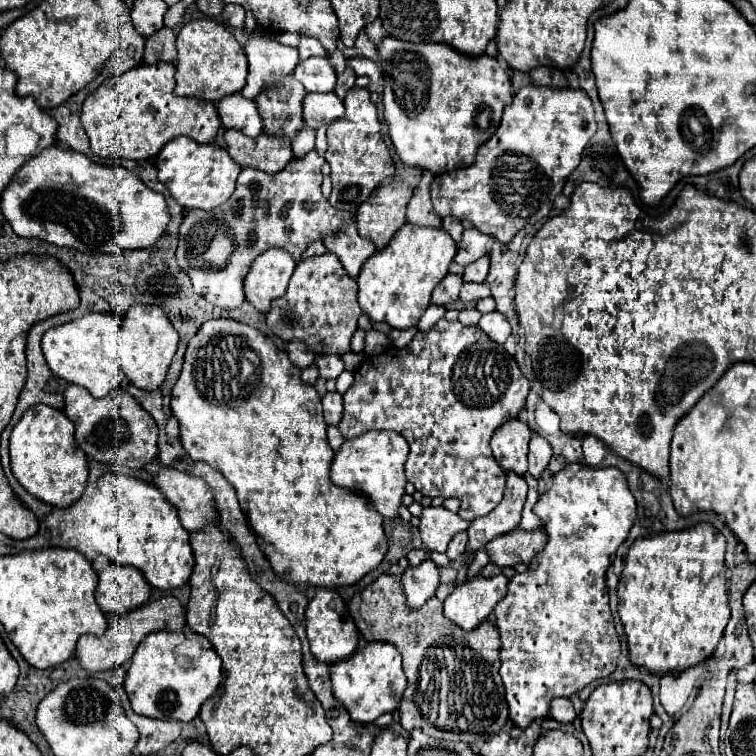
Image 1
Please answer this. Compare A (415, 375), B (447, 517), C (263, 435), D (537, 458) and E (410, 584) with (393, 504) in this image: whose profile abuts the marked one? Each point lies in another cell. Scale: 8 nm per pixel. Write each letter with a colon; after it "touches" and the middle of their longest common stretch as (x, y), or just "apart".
A: touches (398, 434)
B: apart
C: touches (352, 490)
D: apart
E: apart

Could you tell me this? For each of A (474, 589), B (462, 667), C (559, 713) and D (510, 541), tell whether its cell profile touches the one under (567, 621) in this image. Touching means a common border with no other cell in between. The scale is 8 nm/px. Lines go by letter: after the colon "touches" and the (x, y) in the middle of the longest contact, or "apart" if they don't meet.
A: touches (503, 596)
B: touches (501, 676)
C: touches (552, 700)
D: touches (544, 545)

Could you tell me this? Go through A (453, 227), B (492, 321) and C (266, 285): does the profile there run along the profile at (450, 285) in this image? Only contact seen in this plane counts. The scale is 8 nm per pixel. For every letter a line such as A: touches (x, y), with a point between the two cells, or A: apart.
A: apart
B: apart
C: apart

